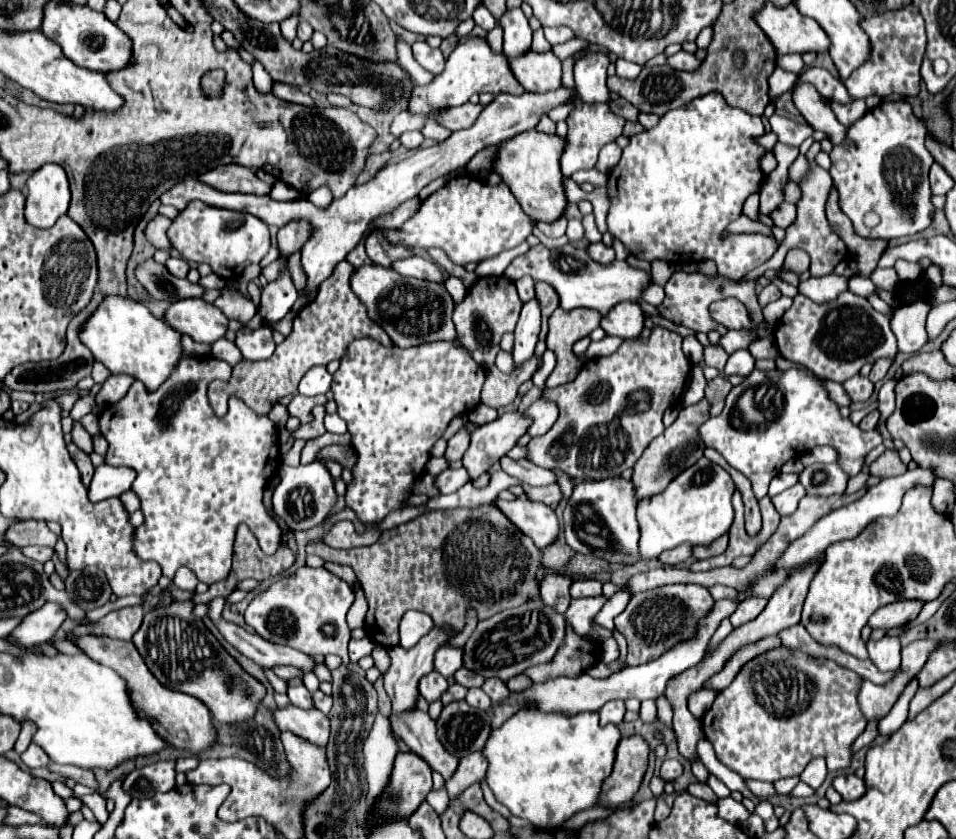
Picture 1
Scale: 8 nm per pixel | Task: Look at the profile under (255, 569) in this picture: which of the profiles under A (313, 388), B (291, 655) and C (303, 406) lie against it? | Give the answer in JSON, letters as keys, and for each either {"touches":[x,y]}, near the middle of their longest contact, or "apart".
{"A":"apart","B":{"touches":[215,598]},"C":"apart"}

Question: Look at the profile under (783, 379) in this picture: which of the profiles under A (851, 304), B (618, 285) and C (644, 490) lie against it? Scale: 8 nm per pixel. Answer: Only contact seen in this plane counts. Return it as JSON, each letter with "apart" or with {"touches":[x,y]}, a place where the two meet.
{"A":{"touches":[812,373]},"B":"apart","C":{"touches":[698,433]}}

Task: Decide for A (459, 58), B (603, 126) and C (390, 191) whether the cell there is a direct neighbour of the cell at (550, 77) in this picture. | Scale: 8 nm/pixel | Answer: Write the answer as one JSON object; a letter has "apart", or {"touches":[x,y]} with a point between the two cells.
{"A":{"touches":[514,75]},"B":"apart","C":{"touches":[543,92]}}

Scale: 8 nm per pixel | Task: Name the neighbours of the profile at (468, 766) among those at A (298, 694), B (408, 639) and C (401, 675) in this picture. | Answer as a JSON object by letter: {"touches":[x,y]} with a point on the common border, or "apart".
{"A":"apart","B":"apart","C":"apart"}

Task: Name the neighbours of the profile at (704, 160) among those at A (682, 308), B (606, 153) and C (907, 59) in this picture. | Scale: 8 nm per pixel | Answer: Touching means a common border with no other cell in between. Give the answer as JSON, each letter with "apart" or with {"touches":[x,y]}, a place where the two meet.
{"A":{"touches":[728,278]},"B":{"touches":[617,162]},"C":"apart"}

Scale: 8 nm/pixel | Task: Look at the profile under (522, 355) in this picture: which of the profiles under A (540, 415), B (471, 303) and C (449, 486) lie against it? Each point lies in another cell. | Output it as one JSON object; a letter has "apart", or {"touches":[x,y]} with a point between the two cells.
{"A":"apart","B":{"touches":[518,316]},"C":"apart"}

